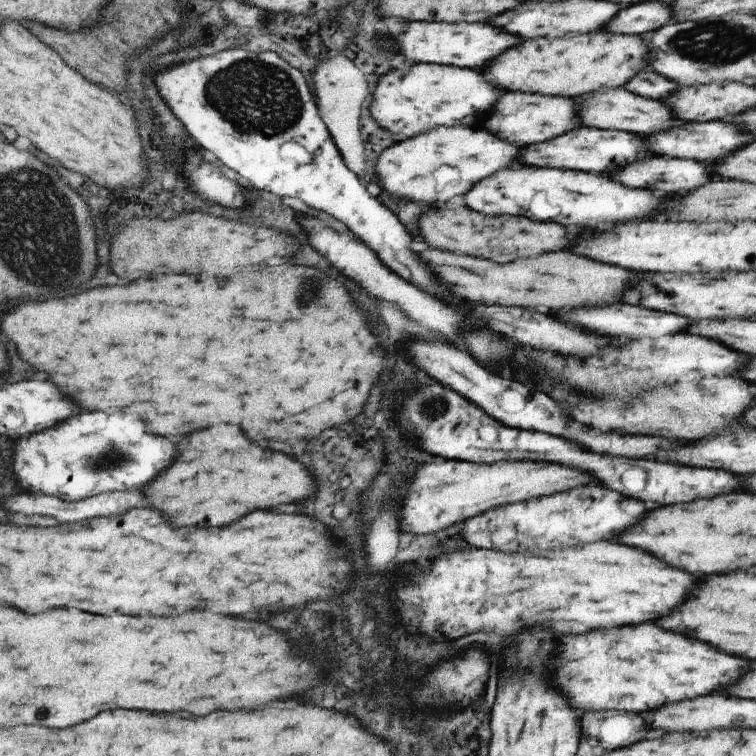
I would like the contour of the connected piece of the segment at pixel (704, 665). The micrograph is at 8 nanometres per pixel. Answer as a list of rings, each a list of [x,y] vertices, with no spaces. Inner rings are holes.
[[[655,624],[641,626],[621,626],[617,630],[593,630],[591,634],[567,634],[559,638],[559,656],[555,662],[555,684],[567,694],[571,706],[577,710],[657,710],[659,706],[705,696],[731,686],[747,670],[747,660],[693,640],[679,636],[675,632],[663,630]]]

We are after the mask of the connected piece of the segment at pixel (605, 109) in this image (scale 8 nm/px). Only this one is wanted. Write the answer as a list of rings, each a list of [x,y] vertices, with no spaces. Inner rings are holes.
[[[623,88],[619,90],[607,90],[603,94],[583,94],[583,98],[575,98],[579,102],[579,116],[581,124],[589,128],[613,128],[613,130],[625,130],[625,132],[637,132],[637,134],[655,134],[655,132],[665,132],[673,128],[675,116],[671,110],[657,102],[657,100],[647,100],[641,96],[635,96]]]

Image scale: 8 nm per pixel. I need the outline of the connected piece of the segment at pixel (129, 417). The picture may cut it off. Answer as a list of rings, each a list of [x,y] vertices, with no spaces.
[[[81,412],[75,418],[61,422],[55,428],[29,434],[27,438],[19,438],[13,446],[13,472],[23,490],[35,490],[43,494],[57,496],[61,500],[81,500],[95,496],[99,492],[113,490],[141,490],[147,486],[163,468],[167,468],[175,458],[175,446],[147,432],[147,422],[141,416],[127,412]]]

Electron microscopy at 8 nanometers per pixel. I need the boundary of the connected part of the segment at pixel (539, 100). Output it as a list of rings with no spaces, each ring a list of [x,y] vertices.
[[[507,91],[503,92],[499,106],[495,106],[495,112],[491,112],[491,116],[481,129],[489,130],[493,134],[501,132],[499,136],[507,138],[507,142],[519,142],[519,146],[529,146],[571,132],[577,126],[579,126],[577,104],[571,98]]]

